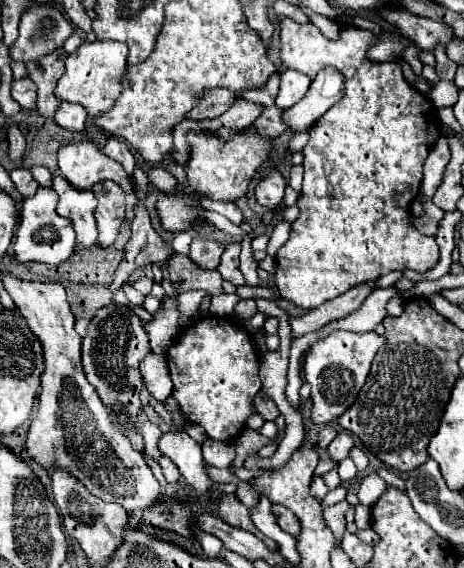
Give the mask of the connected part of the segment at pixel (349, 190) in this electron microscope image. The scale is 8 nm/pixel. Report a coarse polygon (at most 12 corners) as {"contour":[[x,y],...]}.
{"contour":[[280,16],[282,62],[338,68],[310,130],[280,298],[312,310],[438,244],[410,224],[440,134],[368,30]]}

